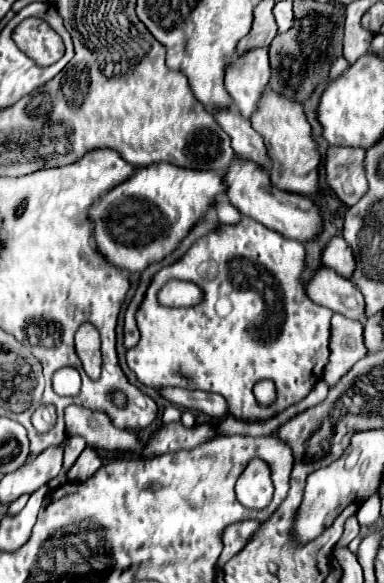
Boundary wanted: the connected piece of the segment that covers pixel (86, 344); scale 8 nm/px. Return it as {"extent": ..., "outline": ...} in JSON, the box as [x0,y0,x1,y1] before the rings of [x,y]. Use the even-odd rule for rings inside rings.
{"extent":[75,324,102,379],"outline":[[[83,324],[75,334],[75,348],[83,362],[83,370],[92,379],[101,374],[102,356],[99,348],[99,332],[93,324]]]}

